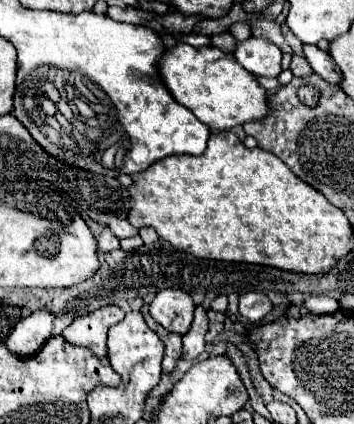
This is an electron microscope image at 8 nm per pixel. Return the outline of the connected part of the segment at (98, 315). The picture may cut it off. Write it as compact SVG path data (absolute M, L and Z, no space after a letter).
M108 305L102 309L96 309L84 317L74 319L66 329L64 329L64 339L74 343L74 345L84 345L88 347L94 355L104 357L106 355L106 333L108 327L124 319L124 311L116 305Z

